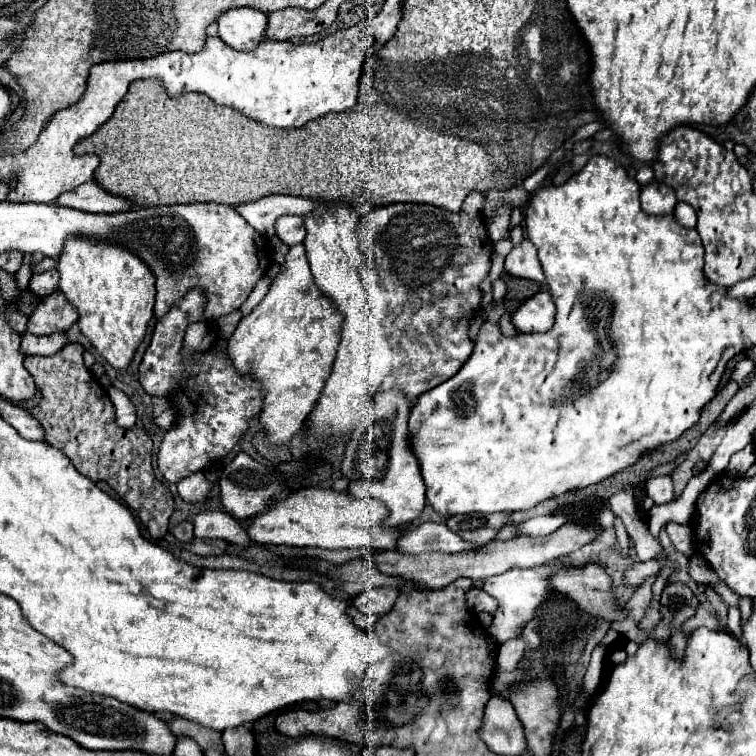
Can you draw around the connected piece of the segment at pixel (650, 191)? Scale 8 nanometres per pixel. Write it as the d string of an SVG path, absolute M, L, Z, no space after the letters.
M652 182L652 184L642 188L640 206L642 206L642 210L646 210L646 214L668 216L668 214L674 212L676 198L674 198L674 192L668 186Z

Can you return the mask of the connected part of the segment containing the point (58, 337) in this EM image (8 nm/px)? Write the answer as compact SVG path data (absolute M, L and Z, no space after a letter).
M24 334L20 350L24 356L50 356L62 350L64 344L66 344L66 334L52 334L52 336Z

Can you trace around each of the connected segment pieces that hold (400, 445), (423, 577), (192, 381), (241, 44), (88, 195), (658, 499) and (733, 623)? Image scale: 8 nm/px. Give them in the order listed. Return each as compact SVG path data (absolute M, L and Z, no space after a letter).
M378 392L374 398L374 414L372 426L364 440L348 442L344 460L342 460L342 476L350 482L348 494L352 498L376 498L386 504L388 516L382 520L384 528L400 528L410 524L420 516L426 500L424 500L424 480L418 470L418 462L410 458L410 450L406 450L406 420L412 404L402 398L402 394Z
M564 524L556 532L548 536L518 536L512 540L494 540L478 550L464 550L456 554L448 552L428 552L428 554L418 554L418 556L408 556L408 554L398 554L398 552L384 552L380 556L370 558L370 562L384 574L390 576L402 576L406 580L418 582L426 588L444 588L450 582L458 578L470 578L474 582L484 582L496 574L504 574L512 568L536 568L542 564L552 564L554 560L566 558L570 552L582 548L584 544L592 542L603 532L603 528L590 528L590 526L574 526L574 524Z
M192 290L190 296L186 296L174 308L176 310L170 310L170 314L156 324L152 342L140 364L142 388L152 396L172 398L180 410L176 428L164 434L158 452L158 470L172 484L222 460L246 432L248 420L262 408L260 386L250 380L250 376L240 376L230 364L228 356L218 354L218 350L210 350L196 354L192 362L182 360L180 348L184 330L188 324L202 318L204 296L198 290Z
M238 8L222 14L218 20L220 38L240 52L254 50L266 32L268 18L254 8Z
M86 182L82 186L78 186L76 190L64 192L54 202L58 206L82 210L82 212L106 212L106 214L124 212L130 208L130 202L108 194L106 190L96 186L96 182Z
M658 476L646 482L646 492L654 504L668 504L674 498L674 488L670 476Z
M730 606L730 610L728 610L728 628L730 628L730 634L734 634L740 642L744 642L742 626L740 626L740 610L738 608Z

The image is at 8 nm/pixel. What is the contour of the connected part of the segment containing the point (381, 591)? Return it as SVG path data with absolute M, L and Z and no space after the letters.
M370 588L370 590L362 592L354 600L354 604L360 612L364 612L368 616L376 616L376 614L390 612L394 608L398 596L400 596L398 588Z

